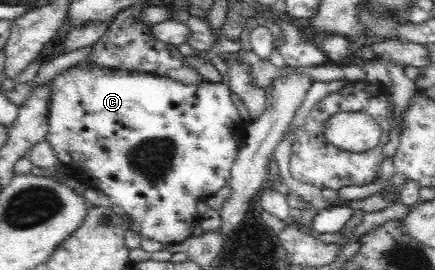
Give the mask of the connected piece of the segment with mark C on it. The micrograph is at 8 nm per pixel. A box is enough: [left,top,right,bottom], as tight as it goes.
[44,61,248,244]

